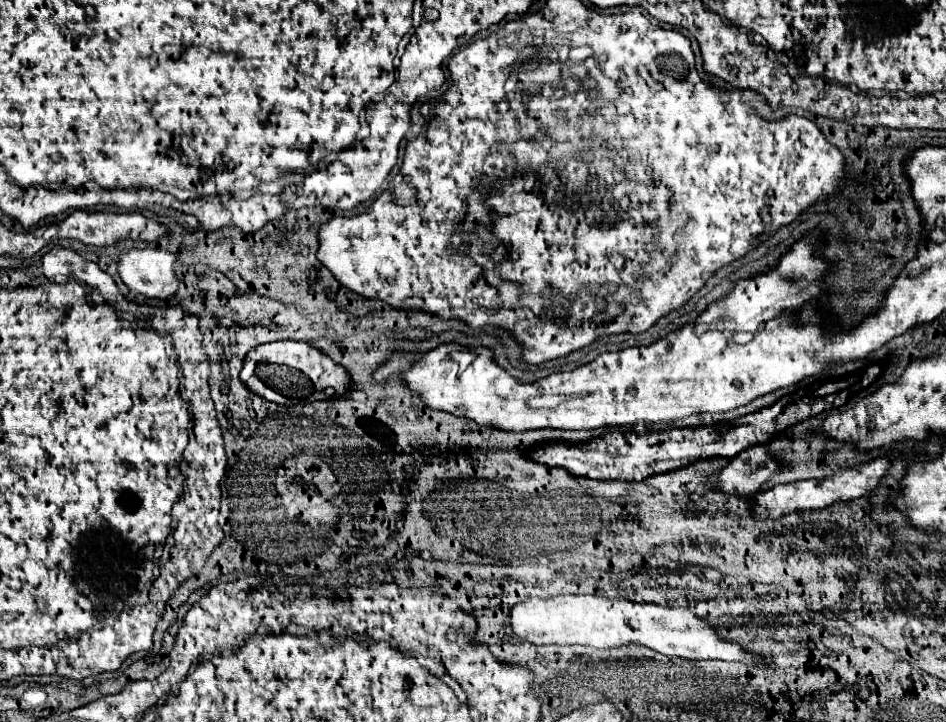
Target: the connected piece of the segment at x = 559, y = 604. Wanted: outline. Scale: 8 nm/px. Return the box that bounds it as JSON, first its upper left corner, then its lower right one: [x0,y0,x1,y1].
[509,595,761,663]

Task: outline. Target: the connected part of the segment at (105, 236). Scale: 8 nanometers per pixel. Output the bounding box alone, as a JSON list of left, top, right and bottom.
[57,211,165,247]

